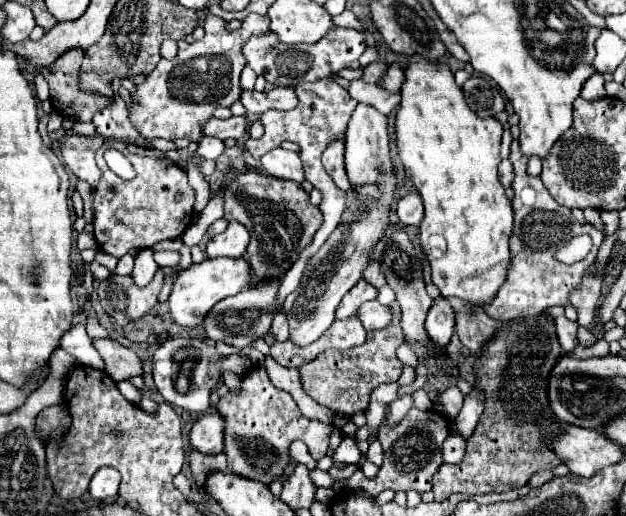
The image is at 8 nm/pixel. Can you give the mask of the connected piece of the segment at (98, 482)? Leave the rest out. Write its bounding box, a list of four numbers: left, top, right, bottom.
[89,467,121,499]

